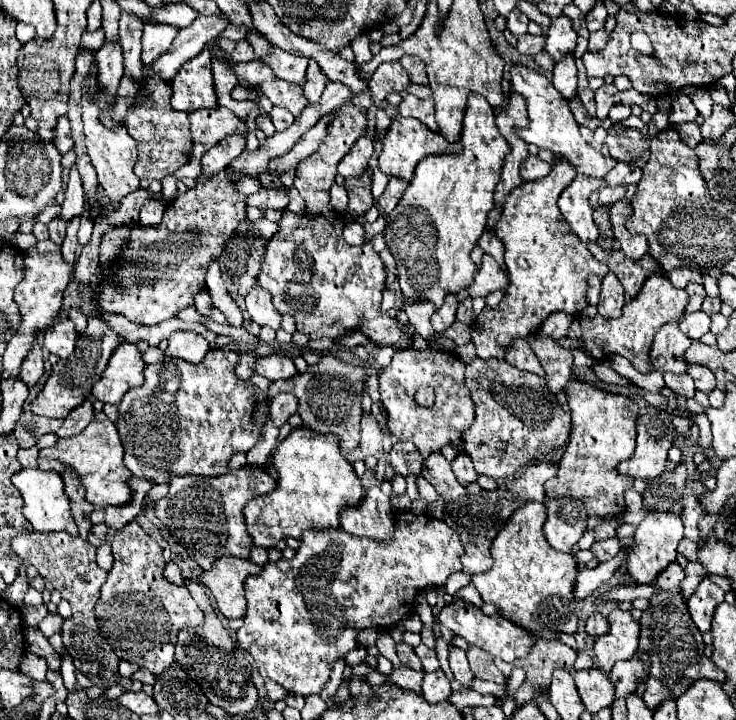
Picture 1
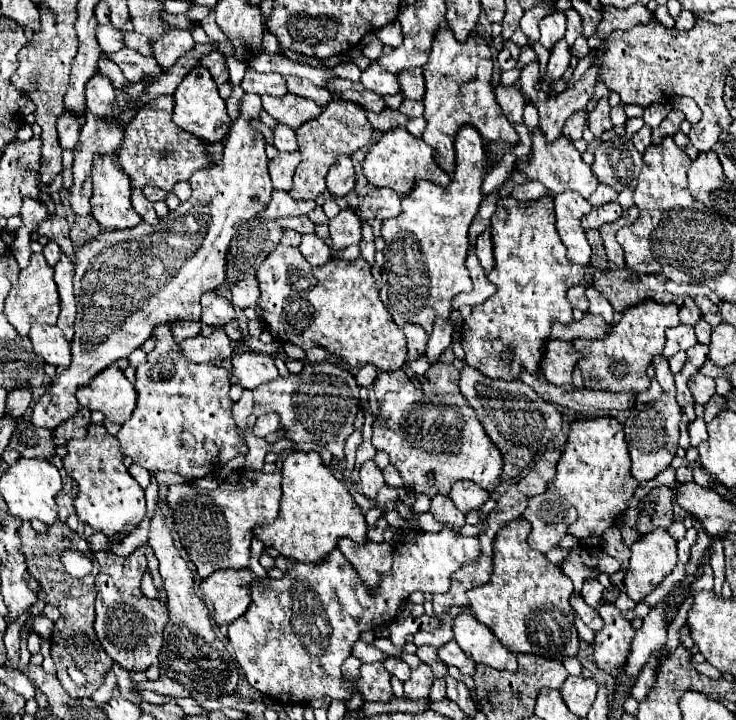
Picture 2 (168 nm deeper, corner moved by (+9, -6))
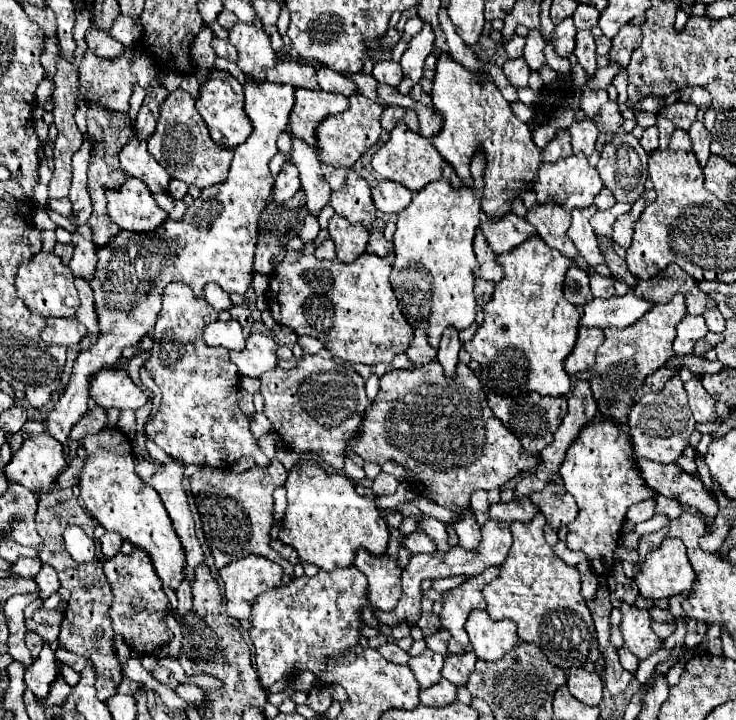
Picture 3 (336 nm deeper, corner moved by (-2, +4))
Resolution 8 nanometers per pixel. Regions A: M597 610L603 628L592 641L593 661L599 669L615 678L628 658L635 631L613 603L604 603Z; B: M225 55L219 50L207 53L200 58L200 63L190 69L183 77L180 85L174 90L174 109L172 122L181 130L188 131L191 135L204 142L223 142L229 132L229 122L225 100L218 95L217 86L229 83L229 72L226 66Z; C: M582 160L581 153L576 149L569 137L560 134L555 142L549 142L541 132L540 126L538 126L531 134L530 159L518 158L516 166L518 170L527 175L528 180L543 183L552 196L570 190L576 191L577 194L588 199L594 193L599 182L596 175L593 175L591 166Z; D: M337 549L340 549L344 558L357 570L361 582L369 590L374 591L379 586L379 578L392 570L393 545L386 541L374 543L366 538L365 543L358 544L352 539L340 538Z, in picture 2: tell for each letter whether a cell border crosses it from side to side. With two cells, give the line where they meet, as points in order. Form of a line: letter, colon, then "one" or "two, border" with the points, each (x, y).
A: one
B: two, border (199, 64), (208, 71), (217, 85)
C: one
D: one

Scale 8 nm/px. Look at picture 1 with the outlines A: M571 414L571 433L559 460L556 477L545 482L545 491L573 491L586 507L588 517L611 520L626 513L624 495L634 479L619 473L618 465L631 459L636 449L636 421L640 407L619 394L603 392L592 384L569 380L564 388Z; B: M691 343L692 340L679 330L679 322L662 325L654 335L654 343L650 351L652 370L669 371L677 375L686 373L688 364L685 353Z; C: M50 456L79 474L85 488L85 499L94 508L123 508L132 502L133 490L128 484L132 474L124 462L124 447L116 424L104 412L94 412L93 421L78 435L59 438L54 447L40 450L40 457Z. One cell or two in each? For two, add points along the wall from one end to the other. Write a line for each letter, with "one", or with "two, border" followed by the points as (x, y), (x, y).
A: one
B: one
C: one

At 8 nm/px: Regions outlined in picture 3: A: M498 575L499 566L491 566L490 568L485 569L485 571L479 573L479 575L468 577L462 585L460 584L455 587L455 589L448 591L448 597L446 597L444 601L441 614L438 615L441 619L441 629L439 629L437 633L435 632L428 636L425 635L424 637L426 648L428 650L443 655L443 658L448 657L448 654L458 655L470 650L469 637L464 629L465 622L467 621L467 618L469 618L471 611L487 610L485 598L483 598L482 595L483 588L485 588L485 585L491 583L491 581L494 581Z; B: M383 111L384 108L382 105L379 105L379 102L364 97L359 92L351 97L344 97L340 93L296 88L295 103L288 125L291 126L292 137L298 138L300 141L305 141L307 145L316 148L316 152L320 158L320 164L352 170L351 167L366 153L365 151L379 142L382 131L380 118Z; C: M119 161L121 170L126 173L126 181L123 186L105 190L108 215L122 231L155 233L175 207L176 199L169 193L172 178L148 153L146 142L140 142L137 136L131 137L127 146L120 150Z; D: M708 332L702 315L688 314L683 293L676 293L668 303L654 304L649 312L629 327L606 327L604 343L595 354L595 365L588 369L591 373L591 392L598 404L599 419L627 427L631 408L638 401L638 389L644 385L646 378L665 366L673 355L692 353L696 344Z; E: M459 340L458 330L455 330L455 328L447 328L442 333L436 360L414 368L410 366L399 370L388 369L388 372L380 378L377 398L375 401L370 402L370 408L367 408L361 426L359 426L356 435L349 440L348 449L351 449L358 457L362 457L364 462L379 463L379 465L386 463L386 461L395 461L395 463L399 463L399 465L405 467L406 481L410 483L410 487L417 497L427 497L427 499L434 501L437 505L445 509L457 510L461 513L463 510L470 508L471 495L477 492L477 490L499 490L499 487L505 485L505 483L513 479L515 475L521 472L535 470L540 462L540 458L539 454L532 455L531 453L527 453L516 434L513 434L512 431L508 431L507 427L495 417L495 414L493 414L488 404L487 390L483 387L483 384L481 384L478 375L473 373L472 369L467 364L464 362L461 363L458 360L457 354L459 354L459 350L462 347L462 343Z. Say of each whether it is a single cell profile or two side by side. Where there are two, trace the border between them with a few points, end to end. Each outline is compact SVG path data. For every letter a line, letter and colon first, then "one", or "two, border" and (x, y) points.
A: two, border (441, 628), (444, 628), (449, 634), (446, 643), (446, 651), (448, 653)
B: two, border (348, 97), (345, 110), (327, 116), (315, 128), (316, 147)
C: two, border (126, 175), (138, 178), (146, 186), (156, 204), (167, 214)
D: two, border (688, 314), (675, 327), (675, 337), (672, 343), (674, 354)
E: two, border (435, 360), (447, 377), (454, 376), (455, 367), (460, 362)

